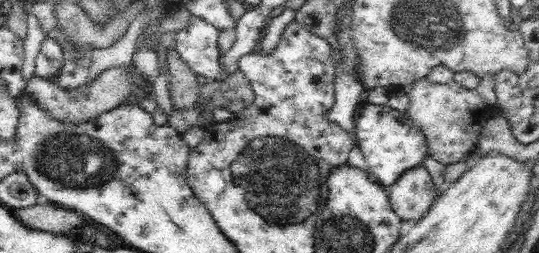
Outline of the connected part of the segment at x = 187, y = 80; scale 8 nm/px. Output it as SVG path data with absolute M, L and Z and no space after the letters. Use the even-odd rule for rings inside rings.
M172 48L167 52L168 74L170 78L170 98L174 108L191 108L199 99L197 75L183 61L181 55Z

